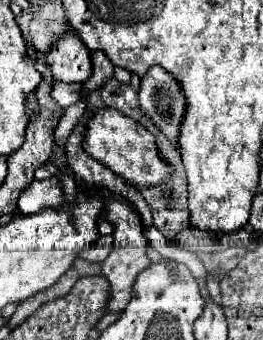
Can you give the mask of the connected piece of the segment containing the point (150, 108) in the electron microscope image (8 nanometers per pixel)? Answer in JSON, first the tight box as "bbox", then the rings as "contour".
{"bbox":[139,66,185,140],"contour":[[[153,66],[149,74],[141,78],[139,104],[145,114],[161,128],[161,132],[169,136],[169,140],[177,140],[179,124],[185,112],[185,98],[171,74]]]}

